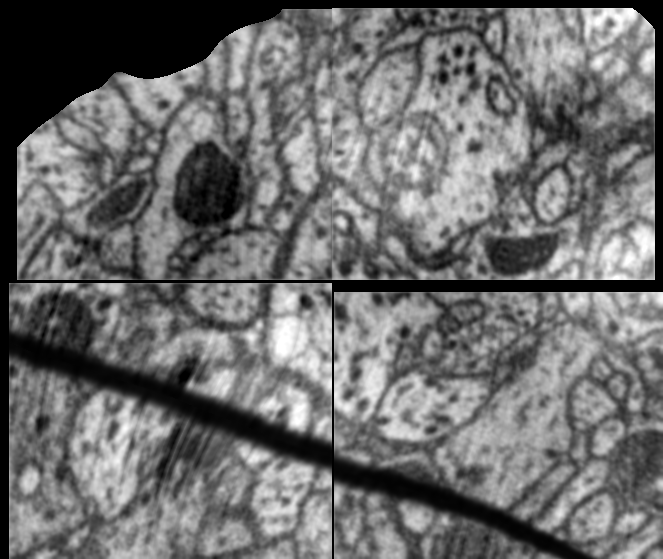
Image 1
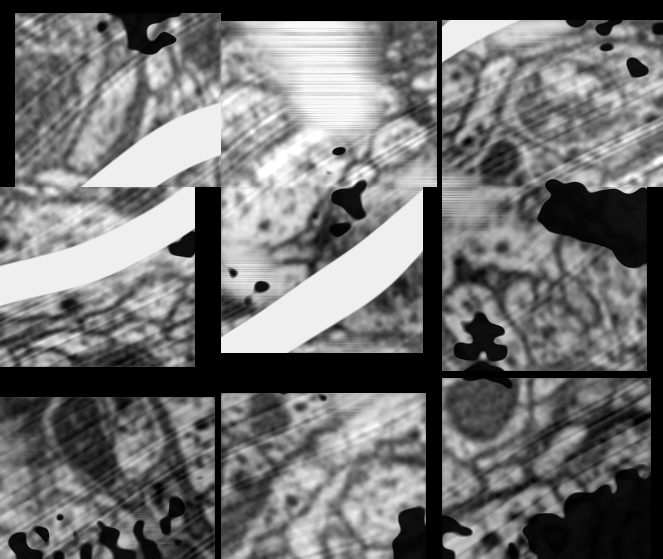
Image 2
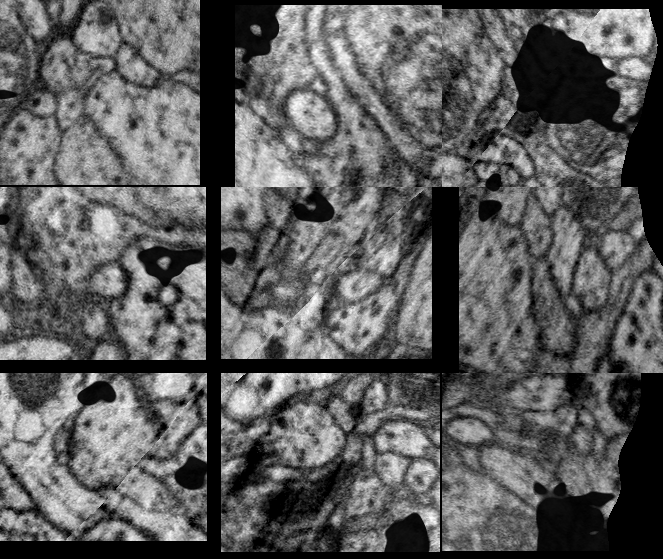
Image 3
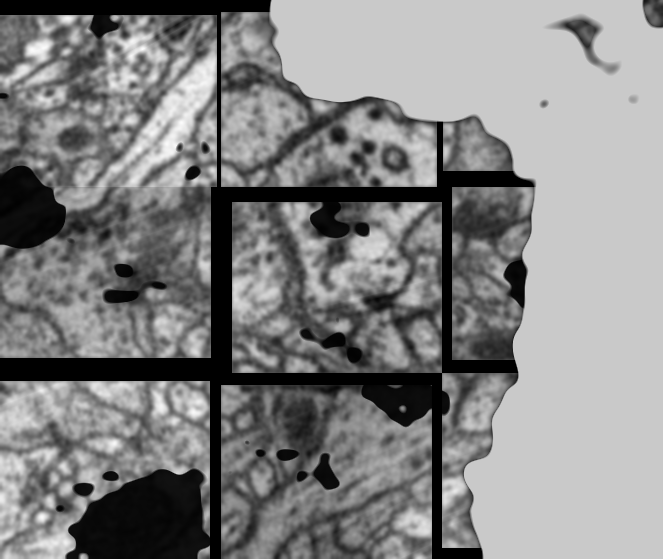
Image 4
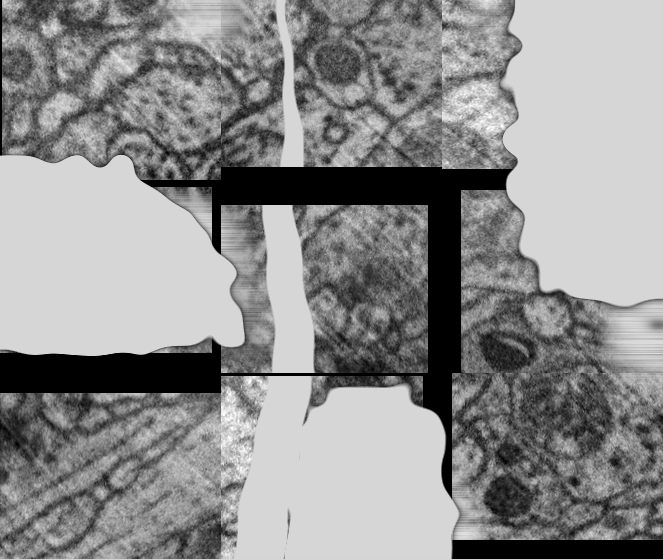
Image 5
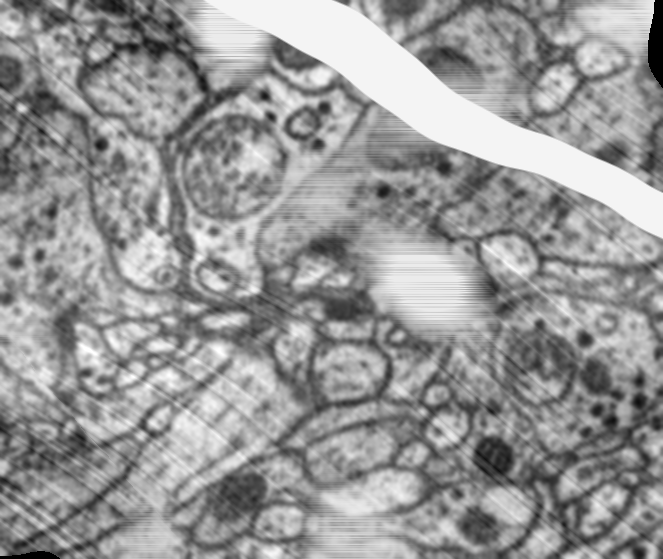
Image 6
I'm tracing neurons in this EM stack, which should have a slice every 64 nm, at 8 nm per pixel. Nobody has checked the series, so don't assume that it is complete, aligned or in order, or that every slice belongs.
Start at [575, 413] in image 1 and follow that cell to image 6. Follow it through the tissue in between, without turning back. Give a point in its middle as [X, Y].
[343, 372]

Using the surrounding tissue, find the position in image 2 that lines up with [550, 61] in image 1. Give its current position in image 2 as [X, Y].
[374, 195]

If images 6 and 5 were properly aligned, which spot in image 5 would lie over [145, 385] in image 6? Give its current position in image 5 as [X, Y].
[113, 432]

